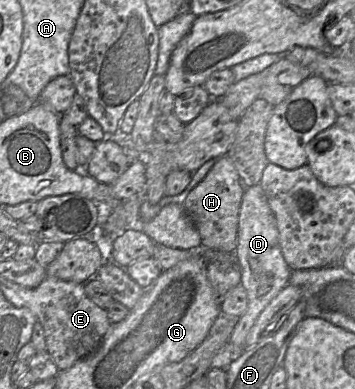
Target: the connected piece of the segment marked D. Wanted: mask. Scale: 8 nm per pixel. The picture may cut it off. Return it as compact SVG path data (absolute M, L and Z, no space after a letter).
M260 184L247 187L244 191L234 254L241 271L241 285L247 292L248 306L246 312L239 318L229 342L236 347L237 354L241 354L244 351L247 335L259 315L273 298L289 284L292 273L279 244L275 216Z

